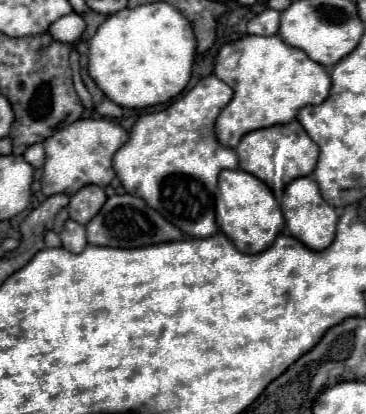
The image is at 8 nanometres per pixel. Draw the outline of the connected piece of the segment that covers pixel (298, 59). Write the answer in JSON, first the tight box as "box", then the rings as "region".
{"box":[214,34,330,148],"region":[[[246,34],[220,48],[214,74],[234,90],[234,98],[216,120],[216,138],[228,148],[236,148],[246,132],[292,122],[300,108],[322,104],[330,94],[330,74],[306,56],[304,50],[286,44],[276,36]]]}

